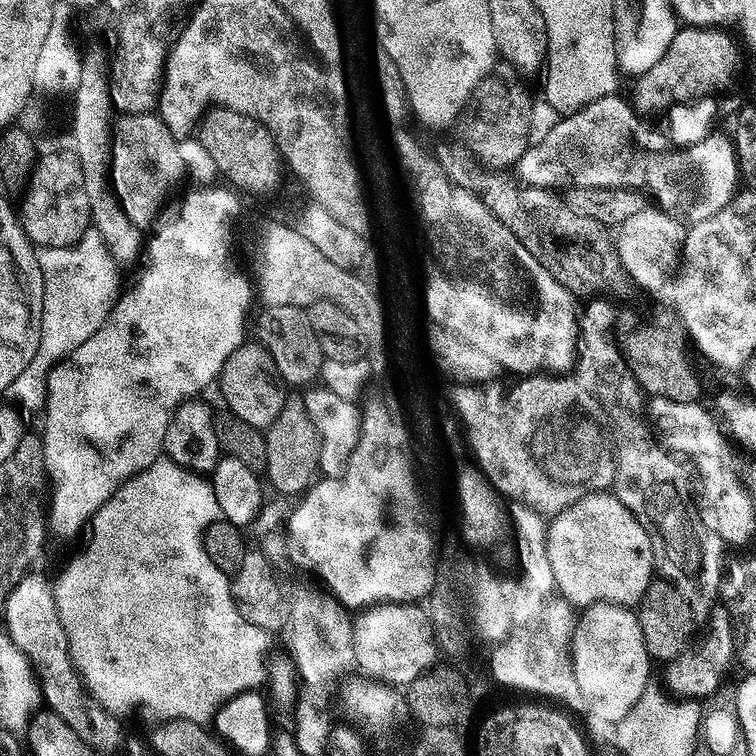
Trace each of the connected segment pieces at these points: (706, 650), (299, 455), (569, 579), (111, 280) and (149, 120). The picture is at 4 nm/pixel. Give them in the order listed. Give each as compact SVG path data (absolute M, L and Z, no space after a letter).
M720 602L717 605L712 612L712 617L708 620L708 629L705 630L704 637L701 640L699 637L687 652L682 653L678 659L667 665L668 685L666 688L673 697L700 702L705 698L717 695L721 691L720 683L723 682L732 660L734 664L734 653L738 648L738 636L734 631L734 617L728 611L727 604Z
M285 399L278 418L264 432L266 442L266 473L267 483L277 488L284 496L295 497L308 491L317 479L320 466L320 439L316 433L314 422L310 422L310 414L306 410L303 399Z
M611 491L591 492L571 508L562 510L547 521L546 557L556 579L555 591L577 609L592 604L639 605L641 598L654 579L652 543L641 524L637 524L627 508L615 499Z
M95 230L85 231L84 236L74 246L65 248L36 248L38 266L42 270L44 297L42 298L42 330L38 350L34 358L14 378L10 389L15 403L23 409L43 409L48 399L48 375L52 368L64 357L69 356L90 334L94 334L106 322L112 307L122 291L116 274L117 263L108 252L104 239Z
M121 115L114 124L112 135L112 163L110 183L116 200L122 206L126 218L137 228L147 229L147 224L156 220L164 199L172 187L184 176L184 160L180 157L181 145L170 134L159 115Z

